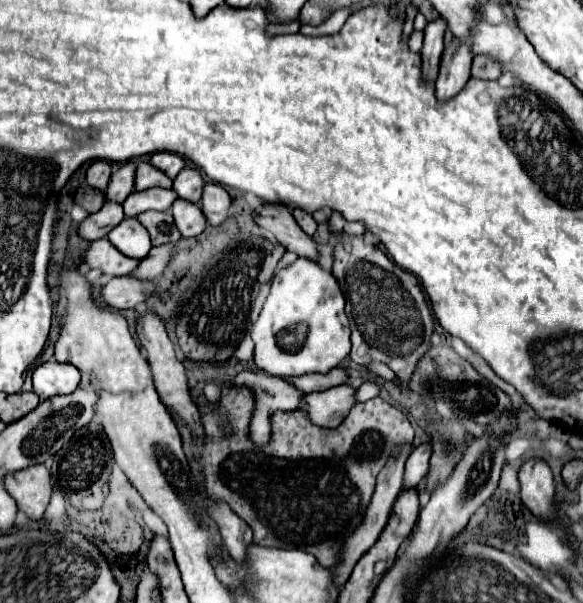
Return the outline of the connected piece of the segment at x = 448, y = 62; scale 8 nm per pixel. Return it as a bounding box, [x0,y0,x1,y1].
[436,39,472,101]

